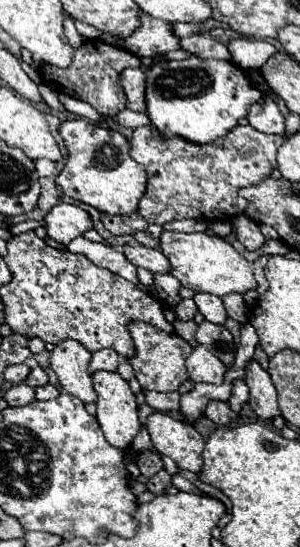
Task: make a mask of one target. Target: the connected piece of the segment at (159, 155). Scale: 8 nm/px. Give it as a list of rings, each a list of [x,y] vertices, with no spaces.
[[[140,126],[130,140],[130,156],[148,172],[148,190],[138,204],[138,212],[148,224],[166,224],[182,218],[202,222],[232,220],[248,206],[238,190],[270,176],[282,142],[284,136],[262,134],[252,126],[236,126],[230,134],[210,144],[192,144],[184,138],[166,140],[154,126]]]

